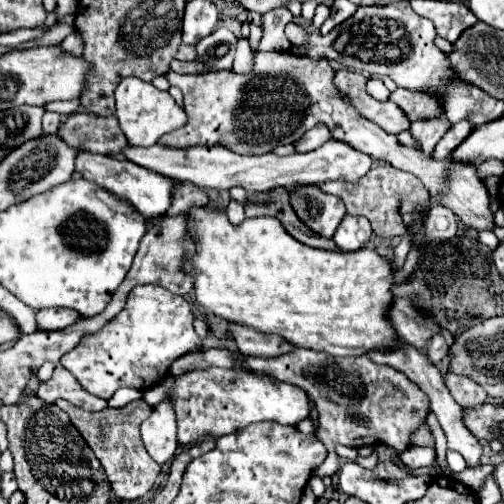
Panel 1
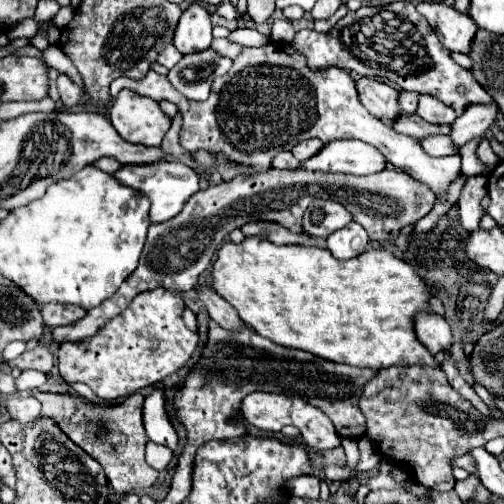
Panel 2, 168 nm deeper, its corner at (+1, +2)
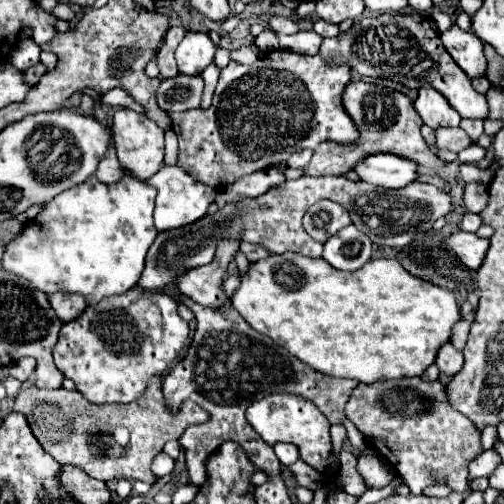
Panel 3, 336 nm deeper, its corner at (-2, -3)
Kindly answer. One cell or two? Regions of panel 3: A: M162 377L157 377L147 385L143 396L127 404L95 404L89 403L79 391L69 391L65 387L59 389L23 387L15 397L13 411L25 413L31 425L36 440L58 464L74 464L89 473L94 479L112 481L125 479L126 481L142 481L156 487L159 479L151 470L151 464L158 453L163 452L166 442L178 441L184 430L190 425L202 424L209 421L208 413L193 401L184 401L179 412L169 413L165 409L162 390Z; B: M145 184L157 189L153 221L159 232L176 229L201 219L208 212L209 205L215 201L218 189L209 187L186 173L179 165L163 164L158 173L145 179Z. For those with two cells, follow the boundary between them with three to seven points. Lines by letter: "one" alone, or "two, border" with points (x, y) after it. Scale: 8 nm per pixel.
A: one
B: one

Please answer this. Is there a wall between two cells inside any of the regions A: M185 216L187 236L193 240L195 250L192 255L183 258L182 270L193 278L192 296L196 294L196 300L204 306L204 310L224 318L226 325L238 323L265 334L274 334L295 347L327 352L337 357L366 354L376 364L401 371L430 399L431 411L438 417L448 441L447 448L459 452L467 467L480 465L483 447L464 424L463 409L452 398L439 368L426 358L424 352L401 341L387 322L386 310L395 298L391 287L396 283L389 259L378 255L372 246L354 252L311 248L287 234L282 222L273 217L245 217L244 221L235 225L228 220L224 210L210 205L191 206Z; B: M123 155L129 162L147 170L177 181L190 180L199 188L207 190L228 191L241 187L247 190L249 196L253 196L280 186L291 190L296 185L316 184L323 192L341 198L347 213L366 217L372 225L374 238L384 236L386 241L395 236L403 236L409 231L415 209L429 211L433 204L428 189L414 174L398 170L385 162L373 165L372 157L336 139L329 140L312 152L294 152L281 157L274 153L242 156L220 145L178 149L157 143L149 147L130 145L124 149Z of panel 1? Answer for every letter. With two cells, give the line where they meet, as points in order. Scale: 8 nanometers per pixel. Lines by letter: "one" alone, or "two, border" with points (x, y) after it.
A: two, border (398, 338), (391, 347), (383, 349), (373, 348), (365, 353)
B: two, border (373, 165), (357, 181), (326, 180), (317, 184)

